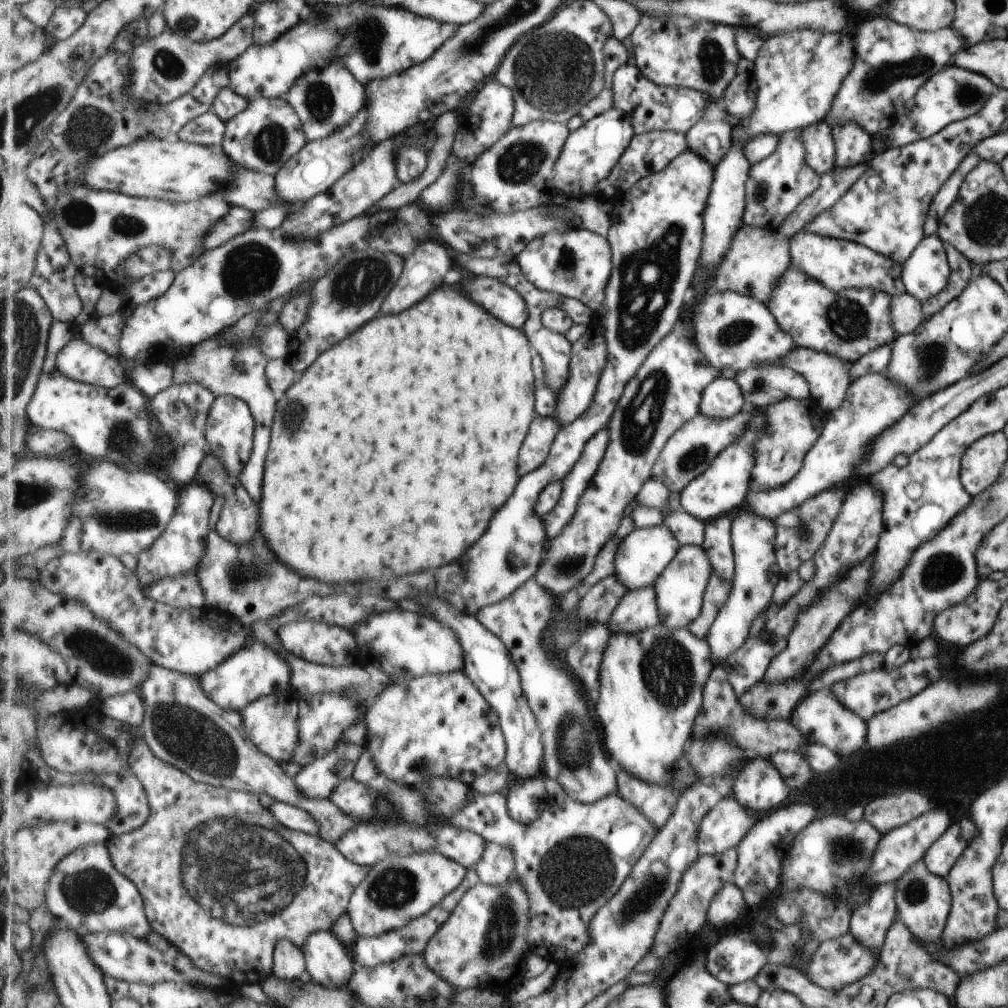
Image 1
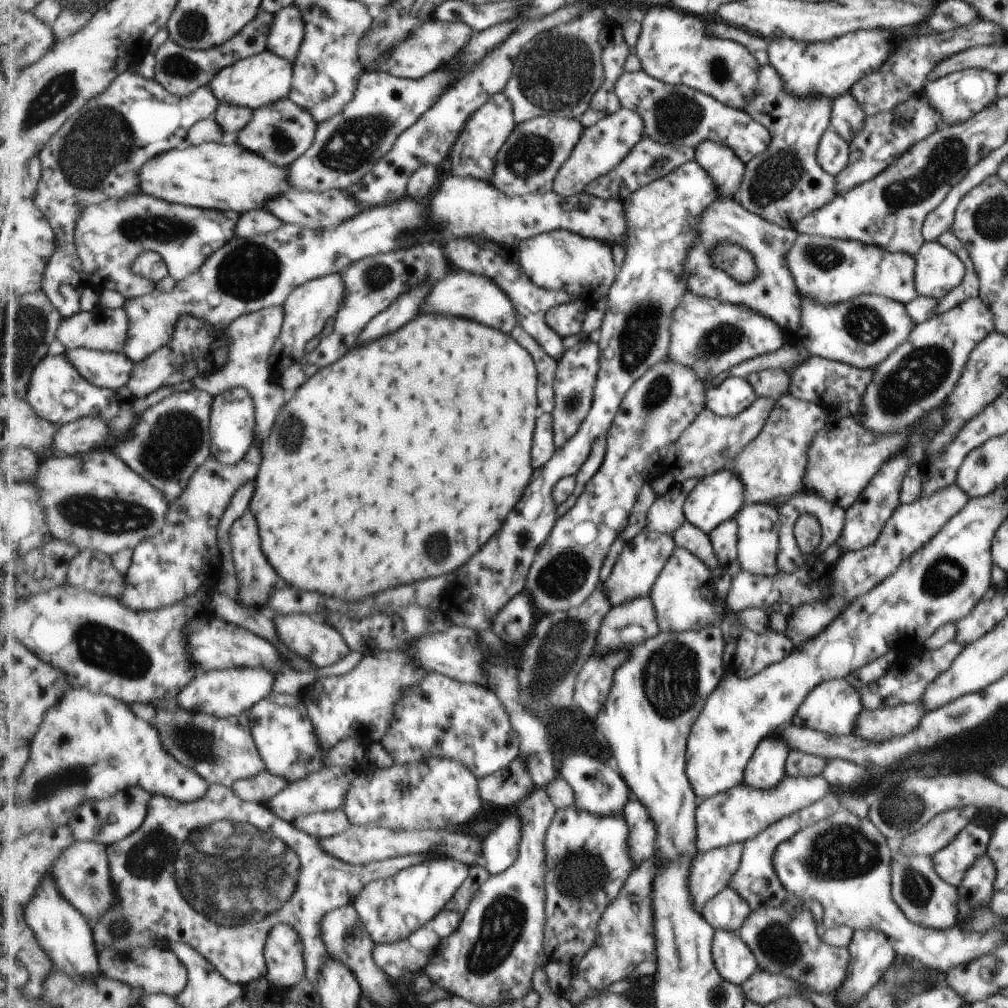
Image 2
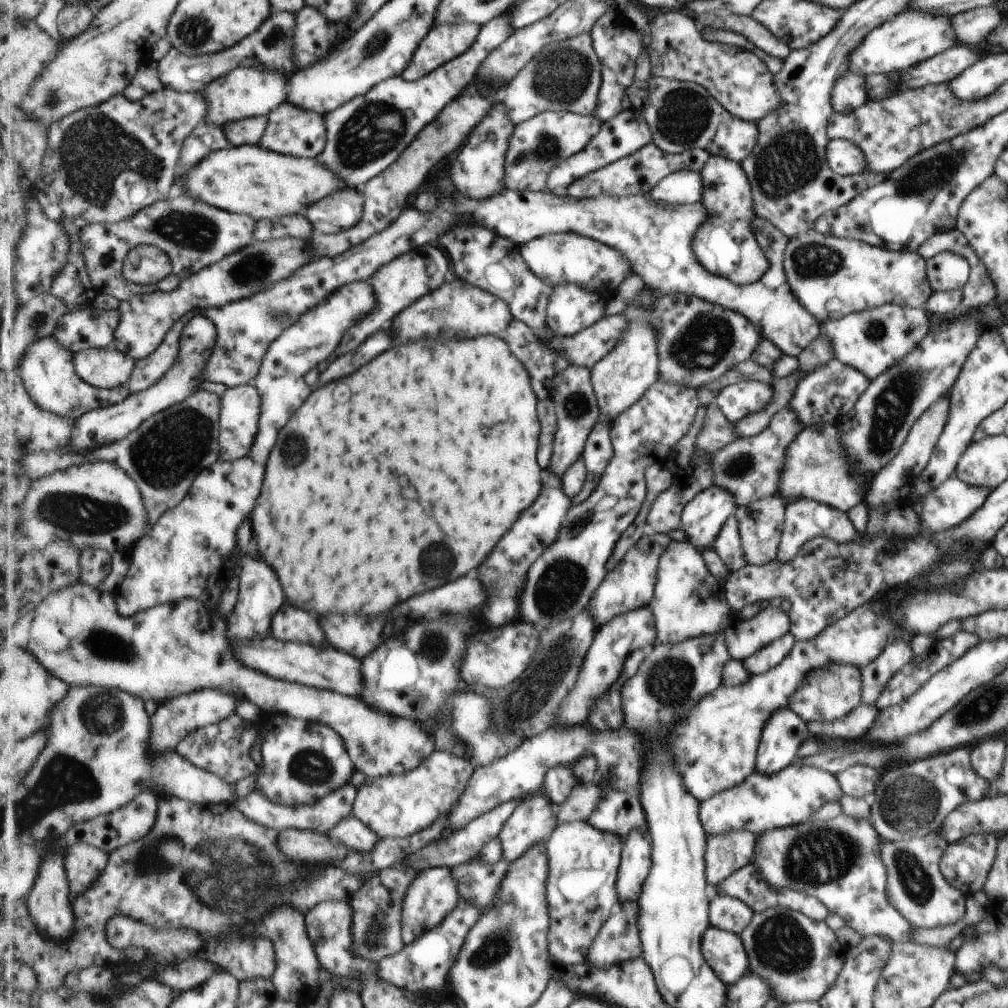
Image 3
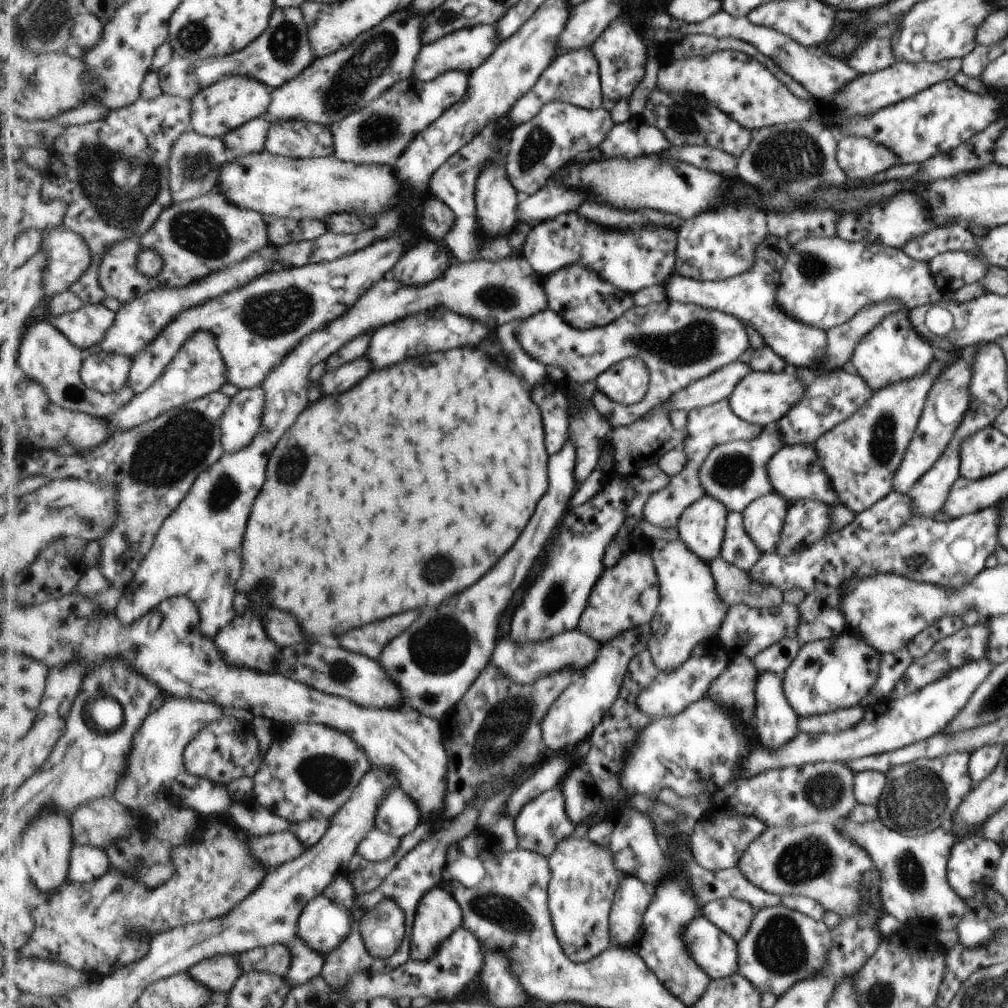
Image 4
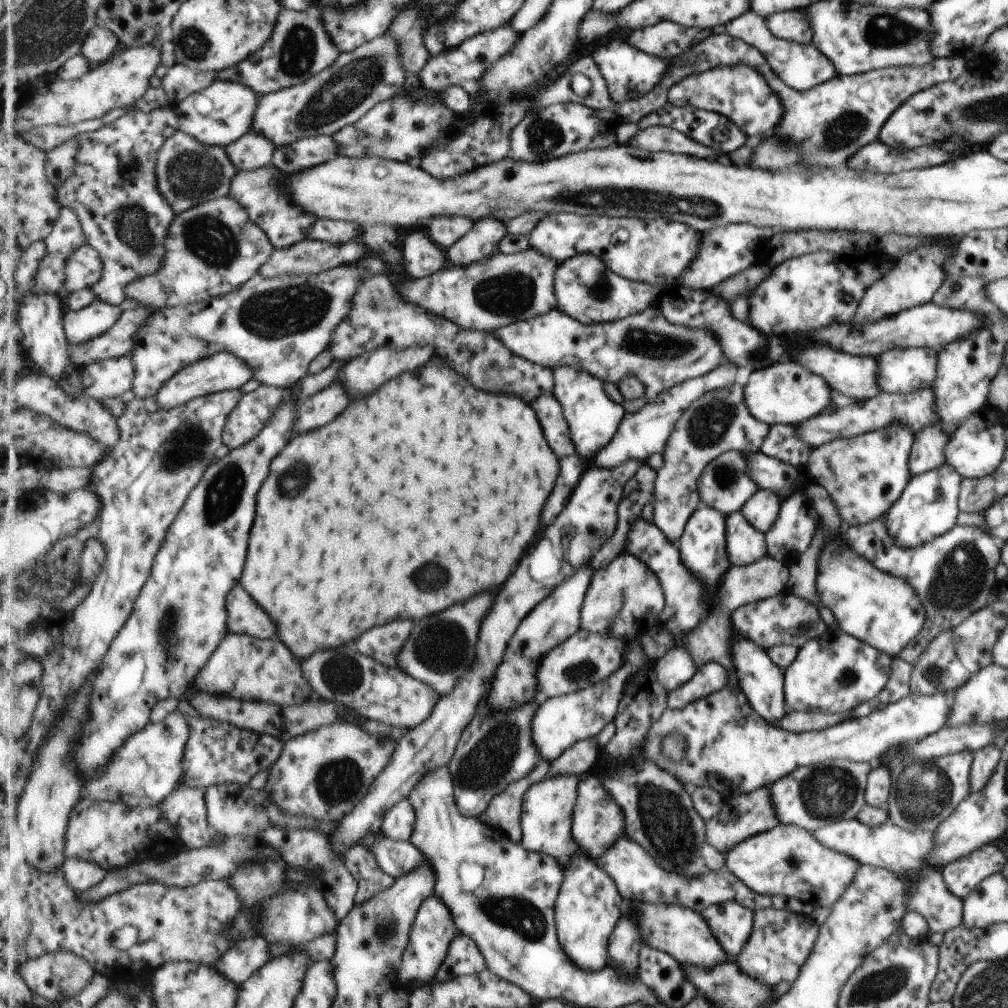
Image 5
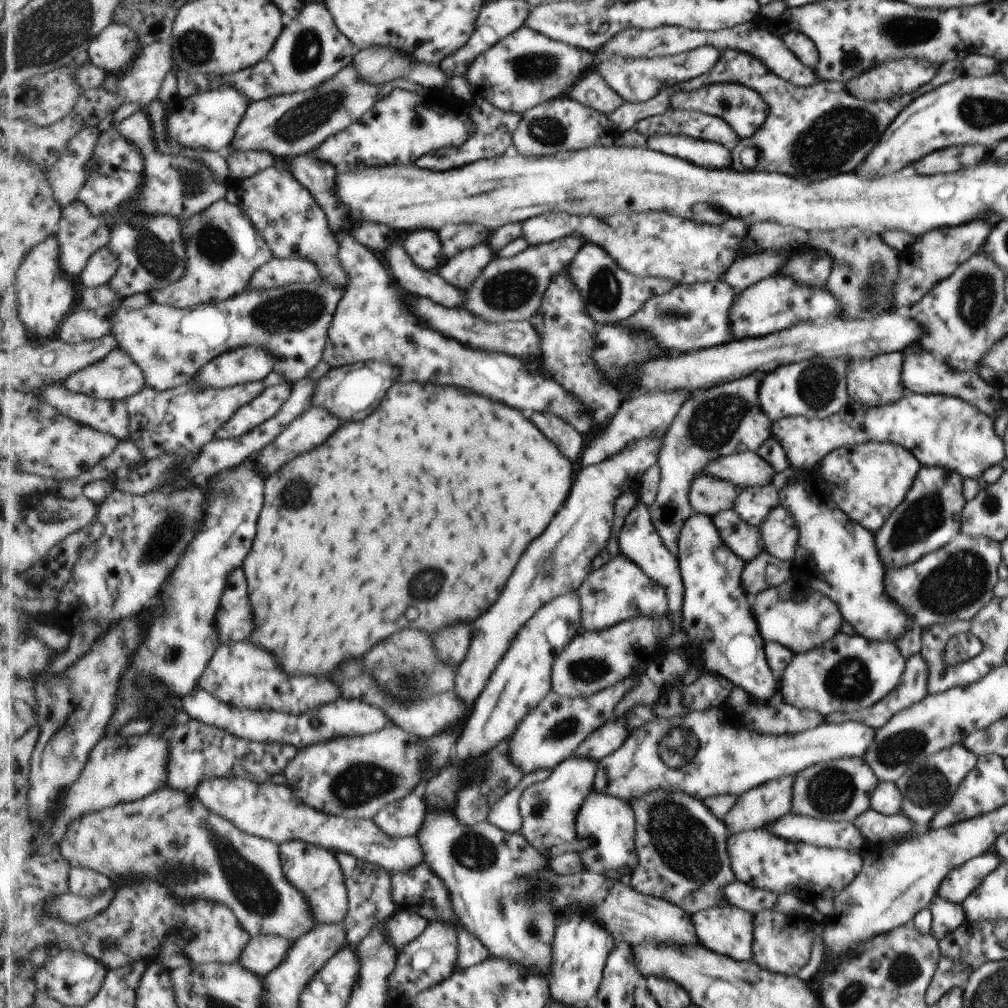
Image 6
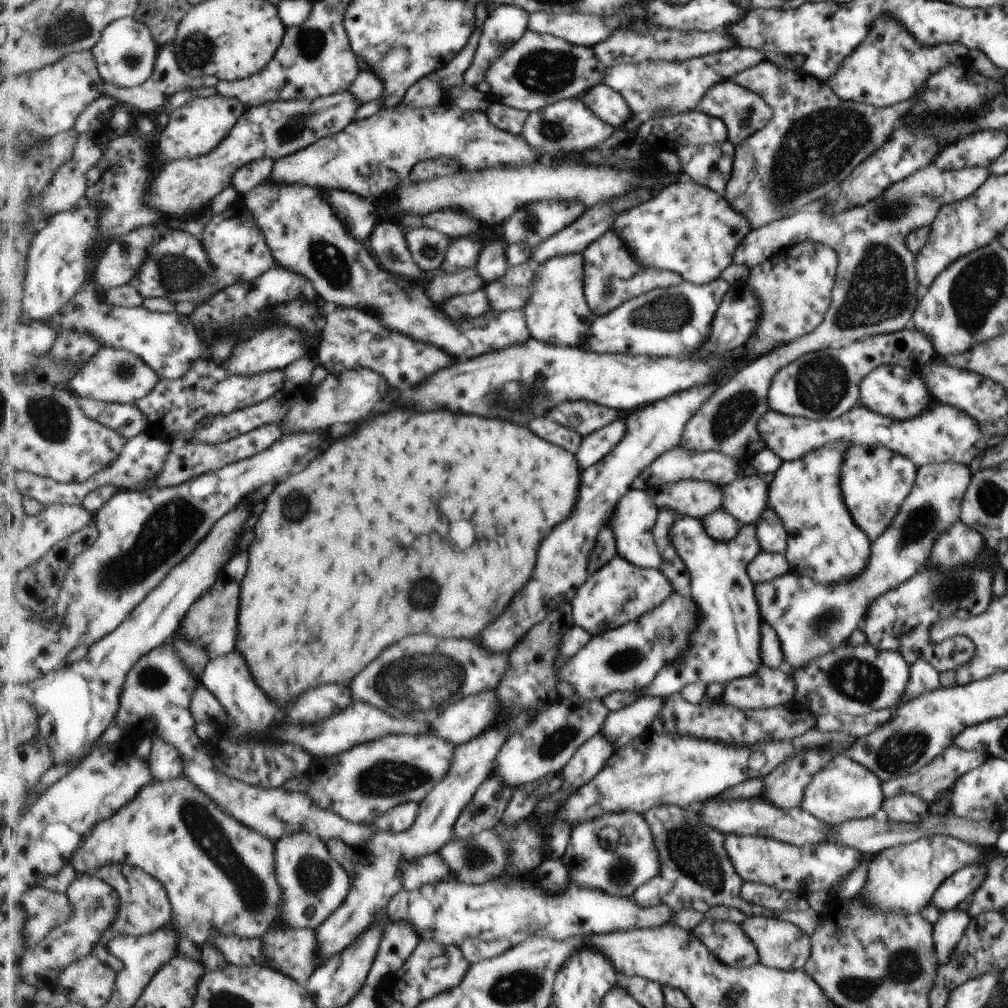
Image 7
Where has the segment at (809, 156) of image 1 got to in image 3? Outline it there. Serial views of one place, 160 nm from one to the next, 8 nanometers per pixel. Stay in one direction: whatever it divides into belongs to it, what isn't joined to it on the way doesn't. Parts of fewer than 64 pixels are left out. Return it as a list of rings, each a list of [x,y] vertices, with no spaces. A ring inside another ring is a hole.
[[[829,139],[825,156],[832,171],[838,175],[856,175],[866,170],[864,153],[853,141]]]

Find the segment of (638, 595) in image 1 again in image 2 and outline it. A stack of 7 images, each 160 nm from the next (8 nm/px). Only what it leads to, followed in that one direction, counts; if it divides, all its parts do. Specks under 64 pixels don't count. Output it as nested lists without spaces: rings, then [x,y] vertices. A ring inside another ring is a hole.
[[[651,597],[632,600],[613,607],[606,614],[592,656],[604,657],[623,649],[631,652],[661,632],[656,605]]]

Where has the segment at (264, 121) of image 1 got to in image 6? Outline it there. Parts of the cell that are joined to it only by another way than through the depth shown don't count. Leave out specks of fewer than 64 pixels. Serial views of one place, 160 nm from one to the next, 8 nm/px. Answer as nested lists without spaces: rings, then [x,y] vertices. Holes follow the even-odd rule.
[[[314,152],[299,155],[287,159],[290,164],[290,170],[300,180],[306,189],[309,189],[324,211],[329,214],[329,224],[333,224],[333,232],[341,238],[340,259],[345,264],[349,275],[350,284],[345,289],[343,298],[340,300],[332,326],[328,330],[328,343],[323,355],[323,360],[328,362],[331,368],[342,367],[345,365],[355,365],[357,362],[381,361],[388,362],[397,368],[401,368],[401,382],[429,382],[435,386],[467,386],[475,390],[481,396],[493,396],[493,400],[501,400],[513,408],[525,410],[535,410],[535,412],[553,412],[556,417],[566,420],[570,425],[575,426],[579,432],[587,437],[591,437],[596,431],[594,420],[588,415],[591,412],[584,409],[584,404],[572,393],[566,391],[553,377],[545,373],[532,373],[528,369],[528,364],[517,357],[505,353],[492,353],[471,348],[461,344],[454,338],[443,336],[440,332],[430,329],[427,325],[421,326],[413,314],[407,310],[407,306],[401,302],[397,292],[393,290],[393,276],[389,276],[387,268],[383,262],[375,256],[375,251],[361,244],[351,233],[354,228],[350,210],[344,205],[338,194],[335,194],[337,188],[338,172],[336,168],[321,159],[318,159]]]

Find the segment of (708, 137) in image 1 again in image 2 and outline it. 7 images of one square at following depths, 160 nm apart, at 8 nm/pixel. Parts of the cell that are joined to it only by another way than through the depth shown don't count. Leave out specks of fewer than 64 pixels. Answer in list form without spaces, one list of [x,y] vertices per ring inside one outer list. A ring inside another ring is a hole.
[[[704,141],[694,150],[694,161],[709,175],[719,198],[735,200],[744,164],[726,146]]]

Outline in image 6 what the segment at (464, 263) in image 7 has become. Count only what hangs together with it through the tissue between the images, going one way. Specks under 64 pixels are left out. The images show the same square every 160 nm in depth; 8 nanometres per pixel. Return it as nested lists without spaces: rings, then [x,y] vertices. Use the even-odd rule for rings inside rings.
[[[447,224],[443,230],[439,231],[441,234],[441,242],[443,242],[443,254],[445,260],[449,260],[457,256],[461,250],[476,247],[477,244],[483,244],[489,240],[489,234],[483,226],[455,226],[455,224]]]

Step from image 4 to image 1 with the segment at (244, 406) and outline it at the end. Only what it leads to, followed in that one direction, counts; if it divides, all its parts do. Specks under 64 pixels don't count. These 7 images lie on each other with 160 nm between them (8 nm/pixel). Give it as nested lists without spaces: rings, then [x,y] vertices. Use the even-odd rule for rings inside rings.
[[[231,395],[216,397],[208,416],[207,437],[212,454],[223,463],[230,475],[239,478],[252,458],[256,440],[256,417],[247,402]]]

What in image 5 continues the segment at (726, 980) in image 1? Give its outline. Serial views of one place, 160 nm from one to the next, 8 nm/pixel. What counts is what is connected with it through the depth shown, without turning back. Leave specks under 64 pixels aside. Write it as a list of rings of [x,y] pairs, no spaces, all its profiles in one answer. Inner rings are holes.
[[[641,904],[637,914],[645,944],[669,953],[681,966],[688,964],[706,967],[730,959],[717,944],[703,917],[700,913],[693,912],[693,909],[678,904]]]

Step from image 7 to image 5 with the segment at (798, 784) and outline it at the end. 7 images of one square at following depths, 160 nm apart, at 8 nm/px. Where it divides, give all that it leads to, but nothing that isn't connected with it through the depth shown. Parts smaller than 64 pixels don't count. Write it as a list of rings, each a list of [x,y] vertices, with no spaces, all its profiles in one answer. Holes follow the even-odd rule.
[[[761,787],[731,798],[723,808],[706,822],[706,841],[718,851],[725,854],[733,845],[750,836],[768,831],[779,826],[780,822],[770,799],[770,788]]]

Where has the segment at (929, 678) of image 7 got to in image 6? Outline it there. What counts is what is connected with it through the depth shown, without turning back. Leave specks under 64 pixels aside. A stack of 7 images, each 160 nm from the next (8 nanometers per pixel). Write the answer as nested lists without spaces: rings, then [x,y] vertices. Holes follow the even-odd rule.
[[[917,653],[904,662],[904,669],[895,688],[888,692],[874,705],[853,713],[831,713],[824,717],[828,723],[857,721],[877,730],[896,712],[919,702],[927,693],[928,666],[923,657]]]

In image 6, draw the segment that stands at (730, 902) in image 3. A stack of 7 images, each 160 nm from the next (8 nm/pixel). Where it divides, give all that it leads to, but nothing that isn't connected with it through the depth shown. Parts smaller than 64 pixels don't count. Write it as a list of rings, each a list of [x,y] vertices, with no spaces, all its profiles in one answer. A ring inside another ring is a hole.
[[[725,904],[696,912],[691,919],[695,926],[696,940],[705,948],[721,956],[732,957],[735,961],[751,961],[751,942],[754,939],[751,938],[751,930],[754,930],[755,922],[751,922],[751,914],[745,909]]]

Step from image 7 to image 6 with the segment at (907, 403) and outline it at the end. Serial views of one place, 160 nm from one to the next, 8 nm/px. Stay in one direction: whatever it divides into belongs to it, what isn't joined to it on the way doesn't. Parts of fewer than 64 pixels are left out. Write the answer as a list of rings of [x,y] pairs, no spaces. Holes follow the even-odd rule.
[[[890,352],[873,356],[871,359],[847,361],[846,380],[849,398],[867,407],[883,407],[902,398],[905,390],[902,384],[903,356],[900,352]]]

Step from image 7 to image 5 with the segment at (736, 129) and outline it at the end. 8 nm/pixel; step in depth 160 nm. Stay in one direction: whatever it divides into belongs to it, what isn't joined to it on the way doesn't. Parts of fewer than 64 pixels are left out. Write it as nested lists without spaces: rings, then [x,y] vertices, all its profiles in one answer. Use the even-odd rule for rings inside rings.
[[[745,65],[722,66],[688,76],[669,88],[668,102],[725,116],[750,140],[763,138],[783,118],[783,102],[755,69]]]

